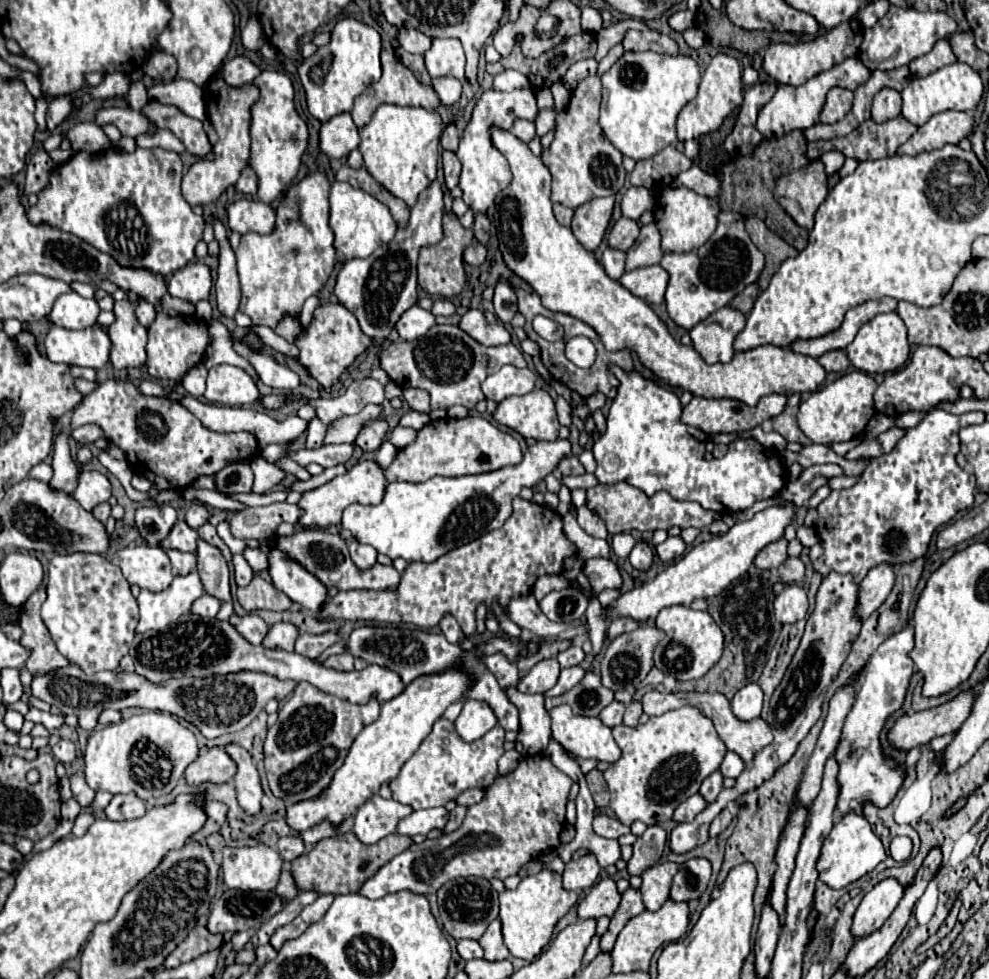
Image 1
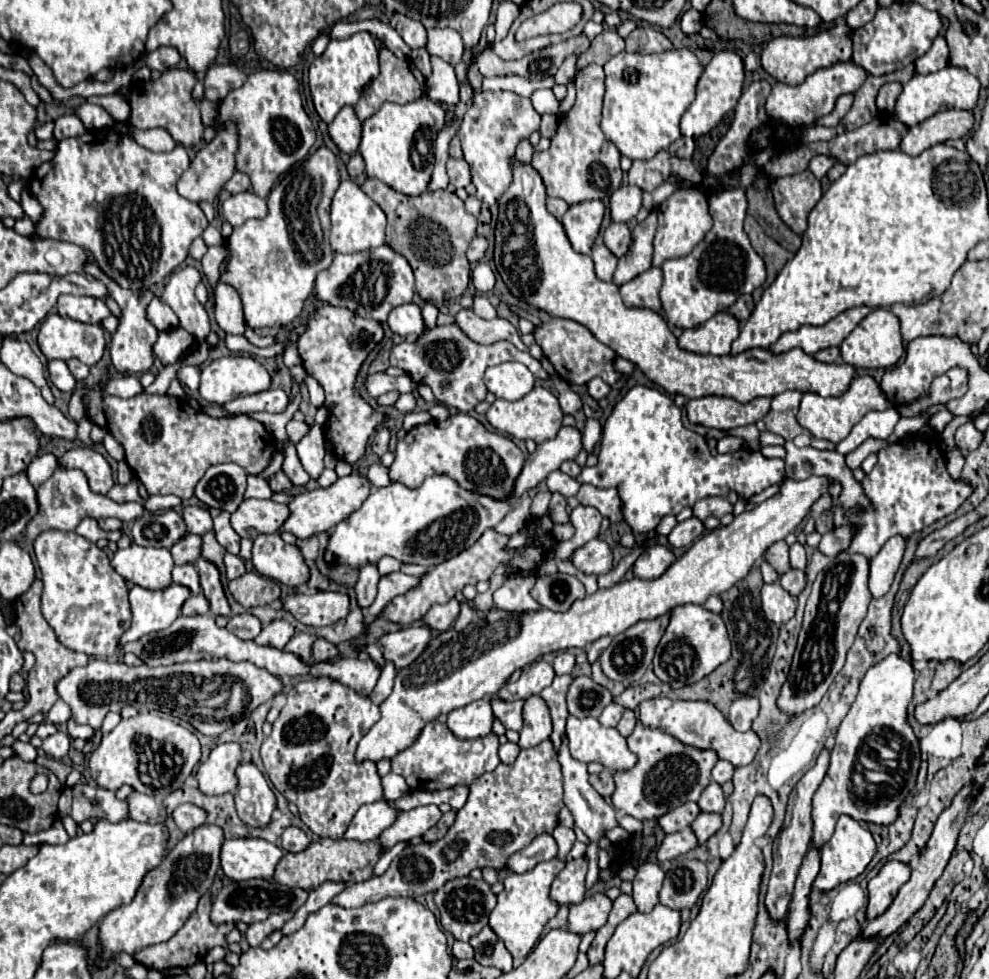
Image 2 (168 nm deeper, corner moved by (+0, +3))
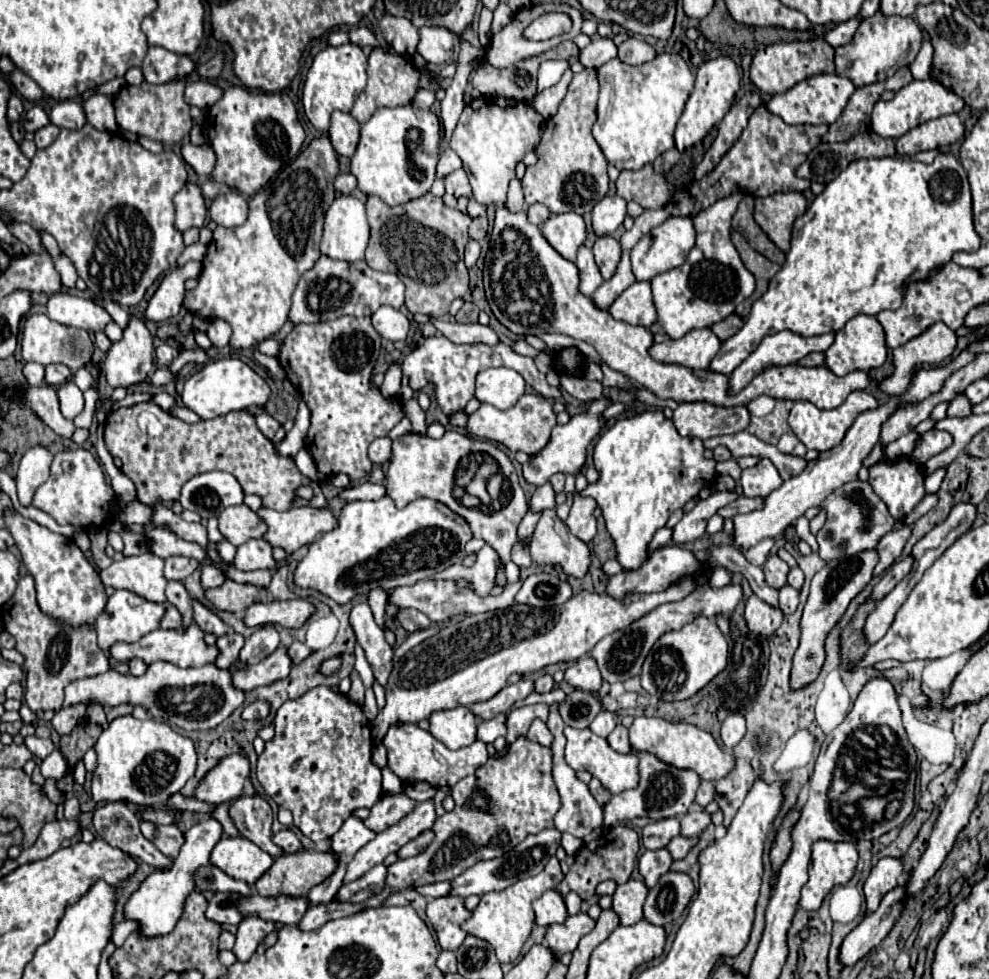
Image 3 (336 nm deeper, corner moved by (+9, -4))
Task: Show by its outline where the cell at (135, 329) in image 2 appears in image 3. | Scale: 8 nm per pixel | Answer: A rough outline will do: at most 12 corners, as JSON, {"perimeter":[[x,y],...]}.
{"perimeter":[[131,317],[101,365],[107,383],[143,383],[155,345],[143,319]]}

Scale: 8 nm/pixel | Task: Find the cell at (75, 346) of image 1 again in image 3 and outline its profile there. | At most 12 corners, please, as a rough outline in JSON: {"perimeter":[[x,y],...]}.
{"perimeter":[[29,315],[25,361],[63,363],[77,371],[91,361],[83,329]]}

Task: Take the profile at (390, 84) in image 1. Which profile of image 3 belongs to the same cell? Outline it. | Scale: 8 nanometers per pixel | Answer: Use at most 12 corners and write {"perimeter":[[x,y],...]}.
{"perimeter":[[373,49],[351,117],[409,105],[419,89],[411,59]]}

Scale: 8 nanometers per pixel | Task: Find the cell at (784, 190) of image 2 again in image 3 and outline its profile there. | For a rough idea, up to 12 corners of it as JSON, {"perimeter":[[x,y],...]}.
{"perimeter":[[799,191],[755,199],[755,221],[789,251],[793,221],[807,209]]}

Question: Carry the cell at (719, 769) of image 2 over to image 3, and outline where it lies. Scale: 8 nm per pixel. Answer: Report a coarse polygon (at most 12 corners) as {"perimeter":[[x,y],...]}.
{"perimeter":[[701,781],[697,805],[705,807],[715,797],[713,781]]}

